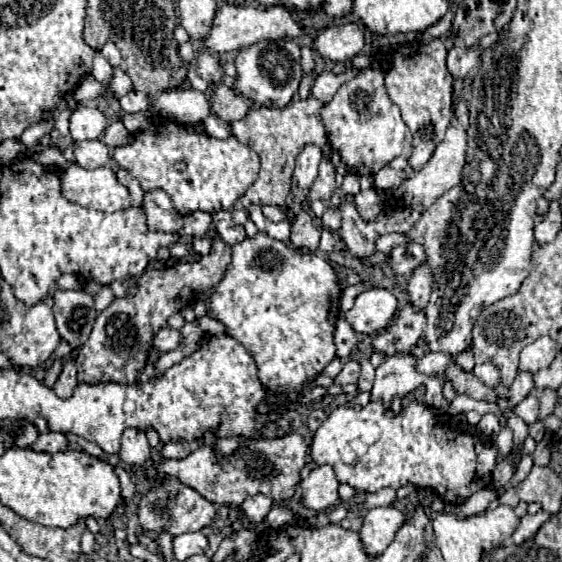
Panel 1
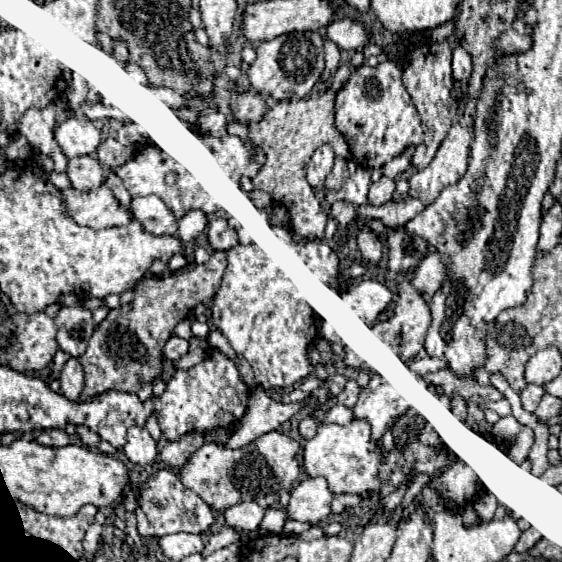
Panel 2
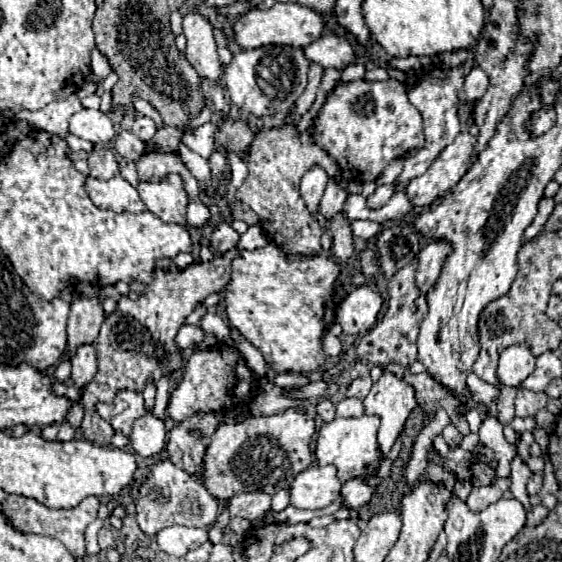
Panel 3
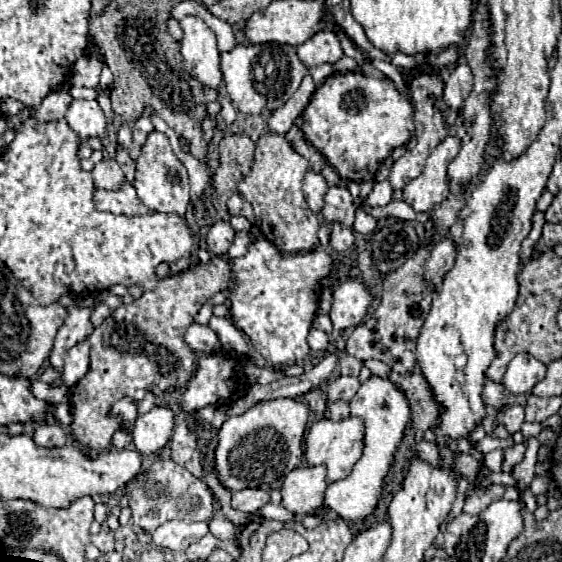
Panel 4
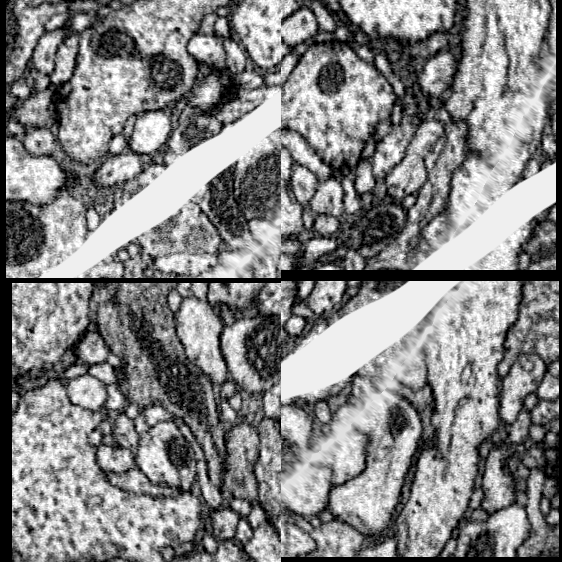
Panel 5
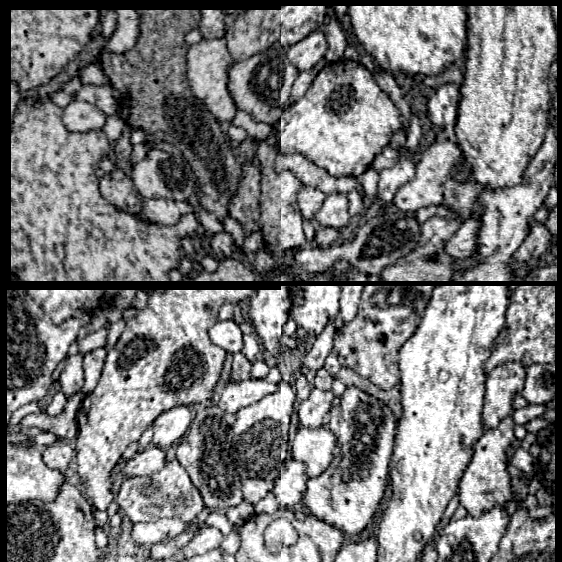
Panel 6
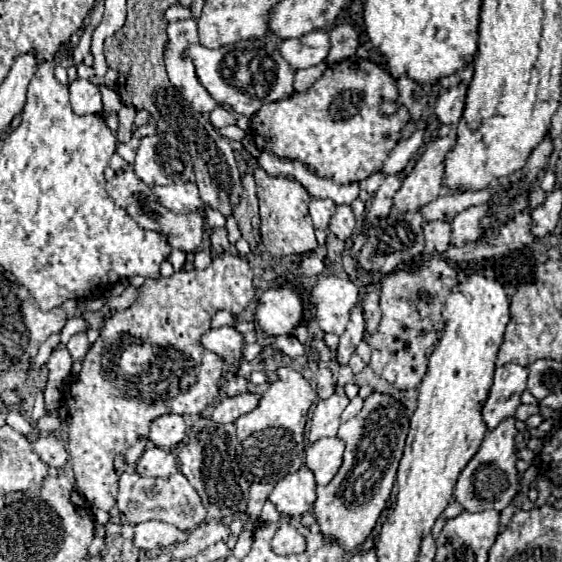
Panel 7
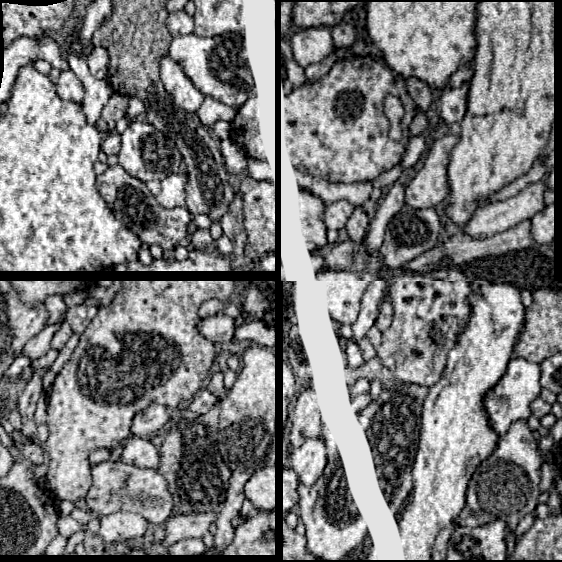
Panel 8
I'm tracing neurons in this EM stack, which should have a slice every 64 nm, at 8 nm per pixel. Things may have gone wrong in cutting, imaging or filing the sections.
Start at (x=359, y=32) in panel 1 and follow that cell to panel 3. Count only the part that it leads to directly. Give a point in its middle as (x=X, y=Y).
(x=330, y=51)

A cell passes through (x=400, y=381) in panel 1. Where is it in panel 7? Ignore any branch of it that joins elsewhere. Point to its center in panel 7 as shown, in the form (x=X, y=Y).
(x=350, y=508)

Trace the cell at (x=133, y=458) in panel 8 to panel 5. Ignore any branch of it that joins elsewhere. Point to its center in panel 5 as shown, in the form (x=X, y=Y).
(x=127, y=167)

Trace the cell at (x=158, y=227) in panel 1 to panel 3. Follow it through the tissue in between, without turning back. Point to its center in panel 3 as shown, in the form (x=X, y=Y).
(x=166, y=200)

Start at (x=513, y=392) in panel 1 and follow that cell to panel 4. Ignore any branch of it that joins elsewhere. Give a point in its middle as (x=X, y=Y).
(x=515, y=416)

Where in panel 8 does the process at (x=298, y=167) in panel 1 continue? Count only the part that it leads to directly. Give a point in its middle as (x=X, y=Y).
(x=337, y=214)

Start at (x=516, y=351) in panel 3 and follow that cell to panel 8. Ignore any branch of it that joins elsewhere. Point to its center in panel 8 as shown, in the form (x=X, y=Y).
(x=510, y=399)

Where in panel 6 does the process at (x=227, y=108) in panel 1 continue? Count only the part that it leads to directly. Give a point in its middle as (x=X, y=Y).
(x=245, y=206)

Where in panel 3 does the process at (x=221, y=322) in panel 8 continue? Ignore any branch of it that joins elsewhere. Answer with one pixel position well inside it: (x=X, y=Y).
(x=189, y=337)

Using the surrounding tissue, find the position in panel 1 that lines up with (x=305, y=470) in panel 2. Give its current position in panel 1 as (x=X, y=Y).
(x=313, y=459)

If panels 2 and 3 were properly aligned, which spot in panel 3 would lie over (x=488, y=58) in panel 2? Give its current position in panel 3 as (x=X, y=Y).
(x=512, y=75)

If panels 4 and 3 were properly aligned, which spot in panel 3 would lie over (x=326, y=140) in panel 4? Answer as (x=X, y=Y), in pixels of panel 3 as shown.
(x=329, y=145)

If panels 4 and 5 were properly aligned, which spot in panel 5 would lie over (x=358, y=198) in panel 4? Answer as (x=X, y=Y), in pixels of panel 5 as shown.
(x=343, y=184)

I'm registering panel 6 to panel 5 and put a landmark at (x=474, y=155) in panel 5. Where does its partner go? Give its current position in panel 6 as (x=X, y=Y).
(x=496, y=178)

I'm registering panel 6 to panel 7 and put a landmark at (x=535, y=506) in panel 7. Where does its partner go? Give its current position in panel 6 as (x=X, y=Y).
(x=537, y=515)

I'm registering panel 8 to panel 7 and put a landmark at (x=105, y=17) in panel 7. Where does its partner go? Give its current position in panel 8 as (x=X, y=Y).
(x=92, y=12)

